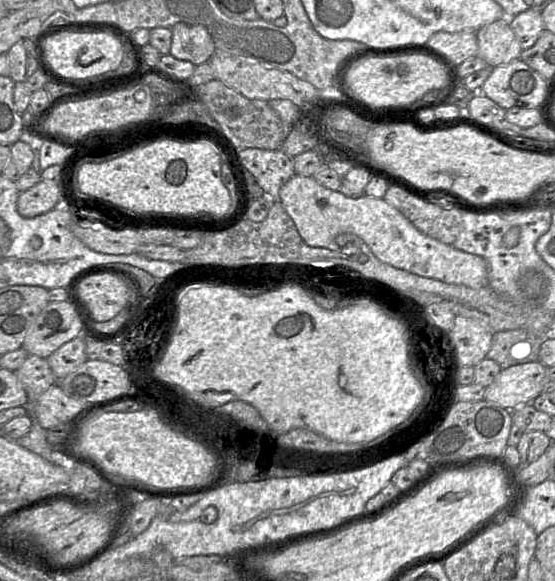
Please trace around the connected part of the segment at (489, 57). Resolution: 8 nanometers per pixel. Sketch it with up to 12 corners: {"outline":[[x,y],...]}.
{"outline":[[500,18],[476,31],[489,67],[519,59],[522,48]]}

